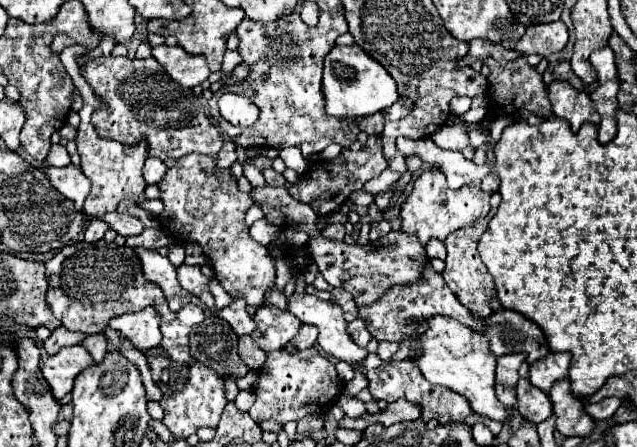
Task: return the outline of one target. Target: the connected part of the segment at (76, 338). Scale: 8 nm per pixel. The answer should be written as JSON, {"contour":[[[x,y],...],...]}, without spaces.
{"contour":[[[60,326],[60,328],[56,328],[56,330],[52,332],[52,336],[44,342],[44,350],[46,350],[48,354],[56,354],[56,352],[60,352],[60,348],[80,344],[82,340],[84,340],[84,334],[80,334],[80,332],[70,332],[70,330],[66,330],[64,326]]]}

